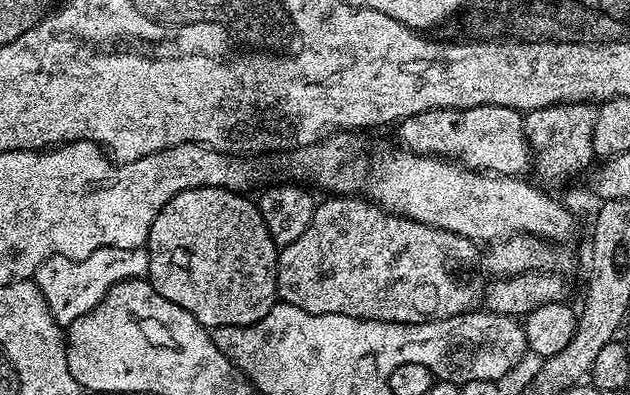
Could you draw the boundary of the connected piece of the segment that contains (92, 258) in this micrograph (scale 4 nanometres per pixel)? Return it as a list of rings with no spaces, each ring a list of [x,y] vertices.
[[[103,247],[82,261],[65,261],[65,270],[61,273],[61,282],[57,289],[49,289],[45,298],[49,304],[51,315],[62,327],[72,325],[76,317],[82,317],[91,312],[105,298],[112,285],[120,281],[136,281],[144,278],[149,272],[149,250],[124,249],[123,247]]]

